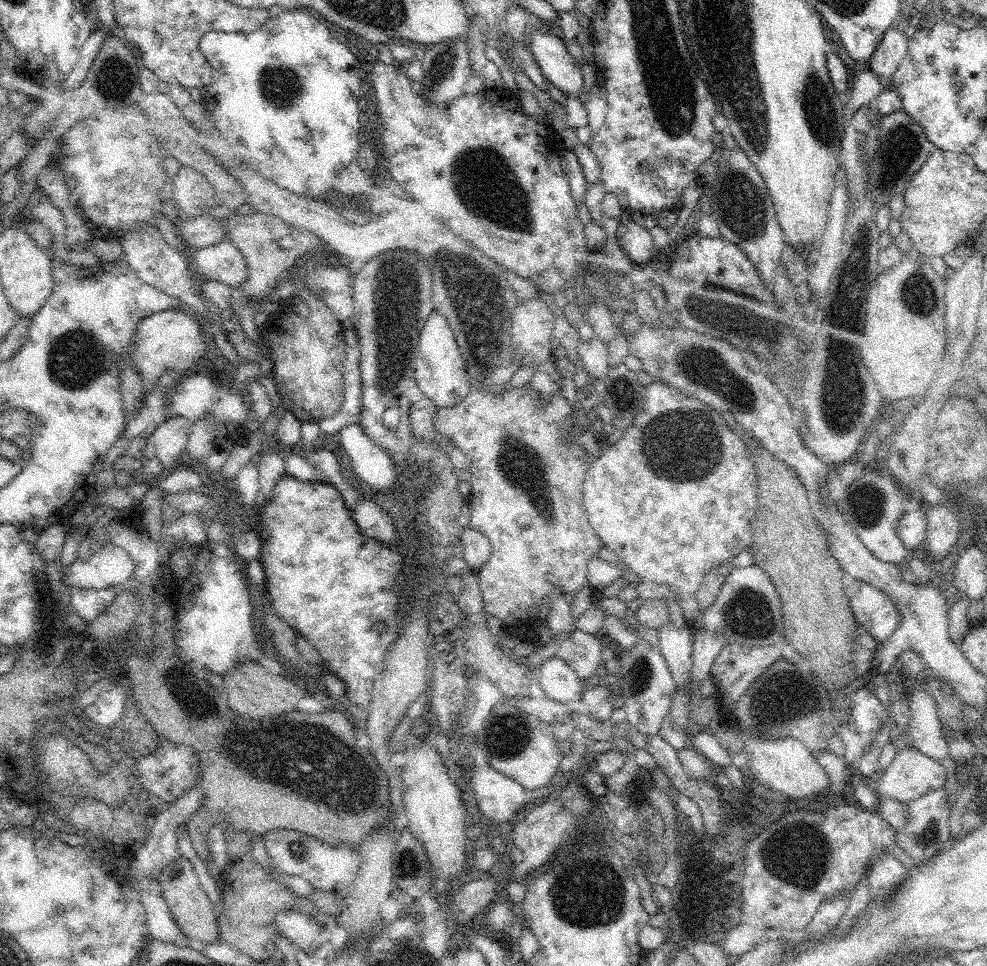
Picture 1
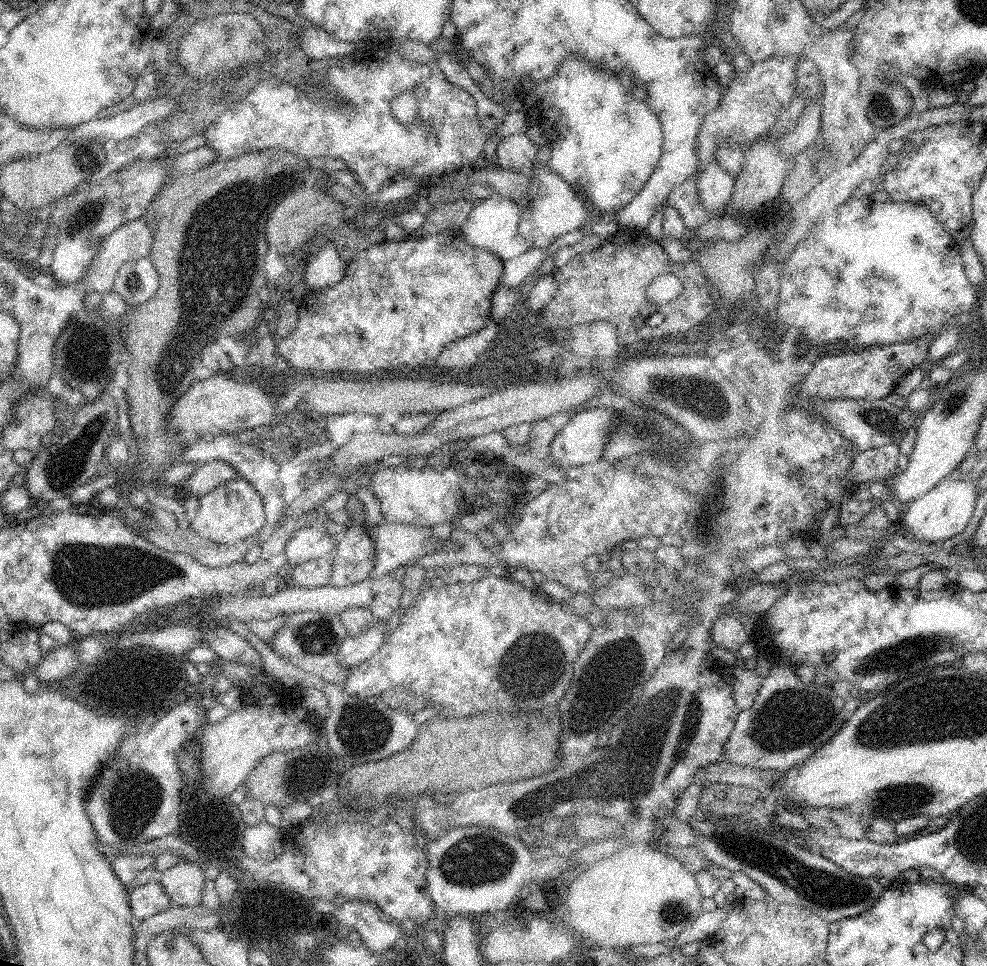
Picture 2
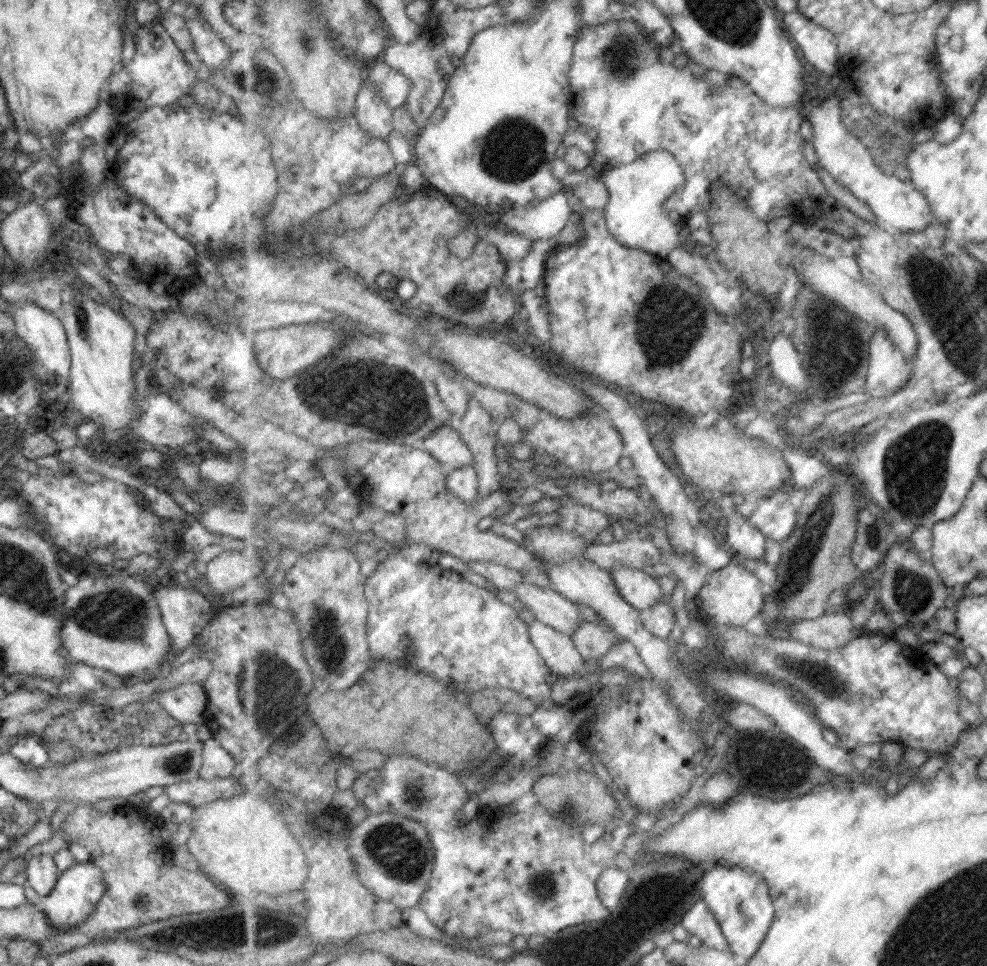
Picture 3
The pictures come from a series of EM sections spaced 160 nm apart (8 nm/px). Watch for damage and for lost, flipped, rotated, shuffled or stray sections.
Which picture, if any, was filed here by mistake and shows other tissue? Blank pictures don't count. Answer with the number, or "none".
none

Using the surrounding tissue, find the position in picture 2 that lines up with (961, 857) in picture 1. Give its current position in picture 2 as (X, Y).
(121, 952)

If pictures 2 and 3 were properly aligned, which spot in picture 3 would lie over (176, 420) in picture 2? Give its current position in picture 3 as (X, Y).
(815, 514)

